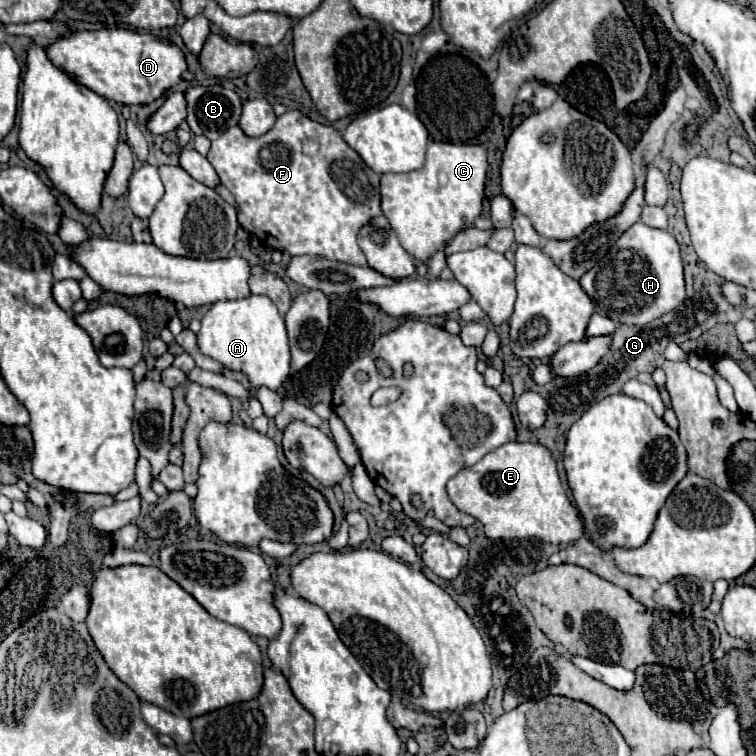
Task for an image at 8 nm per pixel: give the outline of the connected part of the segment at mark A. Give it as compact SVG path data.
M248 295L234 301L218 301L202 317L198 349L230 371L242 371L252 387L278 389L290 373L291 354L284 317L266 295Z

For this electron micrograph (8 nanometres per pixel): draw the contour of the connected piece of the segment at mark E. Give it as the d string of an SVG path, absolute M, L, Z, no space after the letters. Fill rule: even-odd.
M504 443L476 465L456 473L446 483L446 491L462 513L482 523L488 539L536 537L546 543L562 545L586 537L586 523L560 483L556 459L552 451L540 443Z

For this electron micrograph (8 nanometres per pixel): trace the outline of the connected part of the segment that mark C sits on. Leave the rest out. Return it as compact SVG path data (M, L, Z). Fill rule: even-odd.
M430 141L426 161L410 173L384 173L380 177L380 207L402 247L416 259L428 261L452 235L470 227L482 211L486 183L486 149L482 145Z

